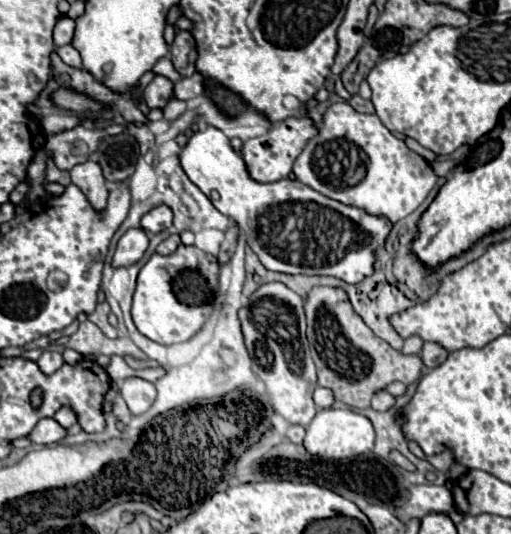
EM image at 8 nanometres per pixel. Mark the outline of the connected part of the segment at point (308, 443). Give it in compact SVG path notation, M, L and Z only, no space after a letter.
M322 409L316 413L312 423L306 427L304 447L312 455L326 459L352 459L374 447L374 427L368 417L352 409Z

